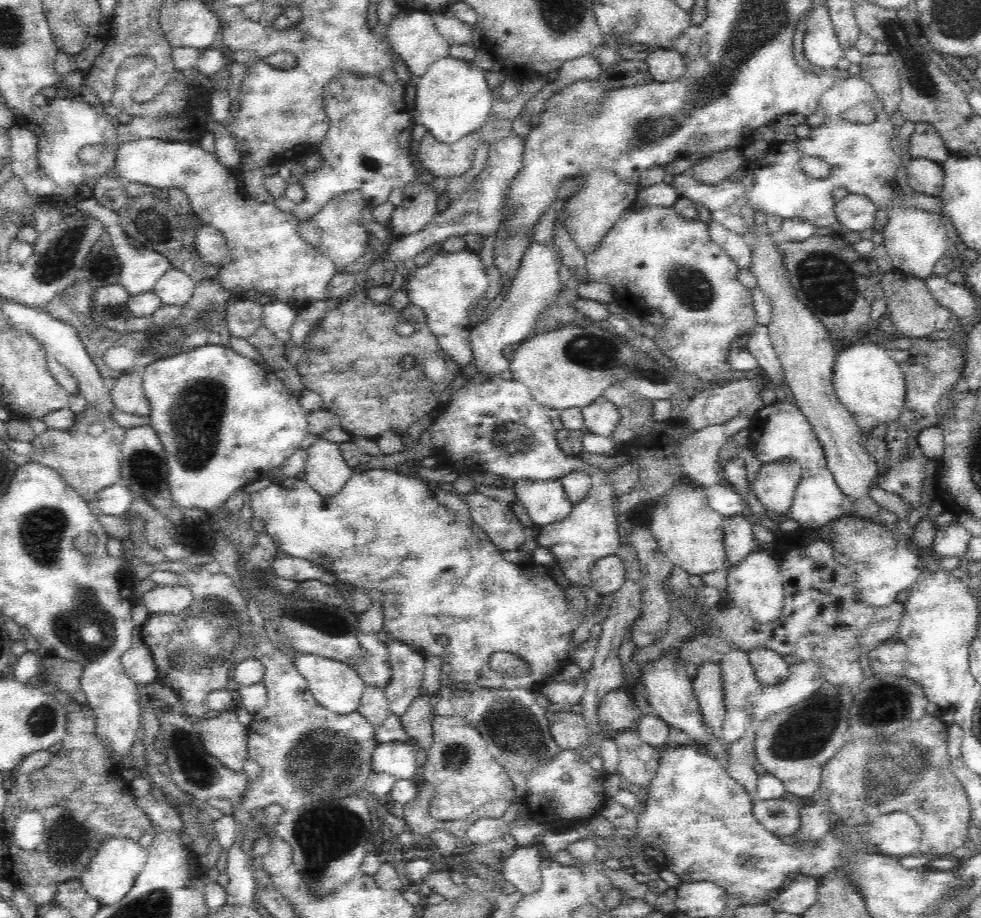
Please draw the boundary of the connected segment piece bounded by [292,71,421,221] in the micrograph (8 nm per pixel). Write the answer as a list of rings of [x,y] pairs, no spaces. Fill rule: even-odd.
[[[343,71],[340,74],[336,74],[332,80],[328,84],[326,84],[324,88],[324,108],[327,114],[327,119],[329,120],[329,129],[327,130],[326,136],[319,142],[318,146],[316,146],[316,151],[322,155],[324,159],[324,163],[320,168],[312,170],[312,172],[306,172],[300,174],[299,182],[302,183],[304,190],[307,192],[304,200],[300,202],[300,204],[296,204],[292,213],[298,217],[301,221],[308,220],[311,216],[314,216],[317,212],[320,212],[320,209],[332,200],[334,196],[338,196],[338,194],[344,194],[344,192],[350,192],[350,190],[358,190],[362,193],[364,200],[369,204],[372,208],[374,206],[378,206],[378,204],[382,204],[382,202],[386,202],[388,200],[388,196],[390,196],[390,192],[392,190],[396,190],[396,188],[401,191],[406,186],[406,184],[410,184],[414,178],[416,178],[416,172],[421,169],[415,161],[415,158],[411,154],[411,148],[413,147],[411,144],[410,137],[412,136],[412,130],[415,126],[414,117],[412,117],[412,112],[408,110],[406,104],[404,103],[404,90],[406,90],[407,84],[401,79],[398,82],[388,85],[383,81],[381,82],[379,77],[374,76],[360,76],[359,74],[354,74],[353,72]]]

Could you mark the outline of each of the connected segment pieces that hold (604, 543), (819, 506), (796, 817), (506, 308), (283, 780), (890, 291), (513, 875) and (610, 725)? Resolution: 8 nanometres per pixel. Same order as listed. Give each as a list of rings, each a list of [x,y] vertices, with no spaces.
[[[613,468],[594,469],[590,474],[592,486],[588,496],[573,505],[570,515],[565,520],[543,526],[535,534],[538,546],[548,548],[552,552],[571,585],[592,587],[590,568],[594,566],[594,562],[604,556],[615,555],[620,546],[615,510],[617,496],[608,479],[612,471]]]
[[[783,396],[770,405],[762,407],[751,416],[749,442],[746,445],[762,463],[773,463],[780,458],[788,457],[802,467],[802,478],[794,490],[788,516],[798,522],[802,529],[820,528],[842,516],[853,515],[855,505],[836,484],[836,479],[827,467],[822,443],[813,433],[810,421],[796,406]]]
[[[783,797],[758,800],[753,804],[753,815],[774,836],[790,836],[800,828],[801,812],[796,801]]]
[[[556,237],[550,244],[540,244],[533,241],[522,258],[522,264],[516,276],[505,289],[505,299],[500,307],[480,322],[474,322],[470,330],[471,356],[474,359],[476,371],[484,373],[488,378],[509,370],[508,358],[504,356],[506,346],[517,346],[533,330],[548,306],[555,303],[558,294],[563,289],[560,285],[559,263],[560,249],[556,245]]]
[[[248,598],[248,614],[252,633],[256,635],[256,648],[252,655],[262,662],[264,674],[262,682],[267,688],[267,703],[264,708],[254,714],[252,722],[248,725],[249,736],[248,758],[261,766],[262,774],[258,780],[250,783],[246,794],[242,796],[239,808],[242,813],[234,812],[239,819],[246,820],[252,816],[254,810],[264,809],[270,804],[279,804],[283,810],[296,810],[312,800],[324,796],[352,796],[356,790],[360,790],[372,770],[372,758],[374,750],[378,747],[377,727],[371,724],[360,714],[337,714],[323,708],[309,691],[307,680],[299,673],[293,657],[286,651],[274,647],[266,635],[264,629],[264,616],[257,602]]]
[[[898,269],[885,272],[879,284],[883,288],[887,313],[890,315],[893,328],[902,337],[924,338],[938,330],[954,330],[960,325],[958,317],[948,308],[942,307],[932,297],[924,279],[918,279],[911,275],[906,275]]]
[[[540,843],[516,847],[512,856],[502,862],[501,875],[522,894],[532,894],[540,888],[540,864],[543,857]]]
[[[610,690],[598,706],[598,719],[602,729],[624,731],[633,726],[638,717],[634,698],[622,690]]]

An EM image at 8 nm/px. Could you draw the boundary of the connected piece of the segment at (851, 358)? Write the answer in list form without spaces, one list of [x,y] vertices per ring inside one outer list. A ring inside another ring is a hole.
[[[854,344],[838,354],[833,375],[833,389],[840,402],[850,411],[858,428],[868,432],[880,423],[896,420],[904,410],[906,400],[905,377],[899,365],[891,357],[890,352],[880,344]]]

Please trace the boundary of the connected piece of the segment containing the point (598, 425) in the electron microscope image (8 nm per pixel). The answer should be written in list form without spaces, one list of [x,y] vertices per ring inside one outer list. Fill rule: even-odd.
[[[605,395],[598,396],[592,404],[584,406],[581,411],[583,412],[583,426],[588,433],[598,436],[610,437],[621,419],[619,407],[612,404]]]

